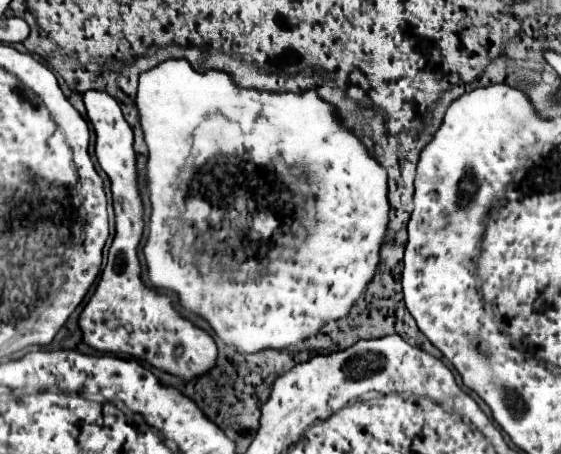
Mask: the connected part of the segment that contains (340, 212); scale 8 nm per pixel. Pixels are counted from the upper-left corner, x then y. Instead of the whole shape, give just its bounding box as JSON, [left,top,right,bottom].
[136,59,390,353]

